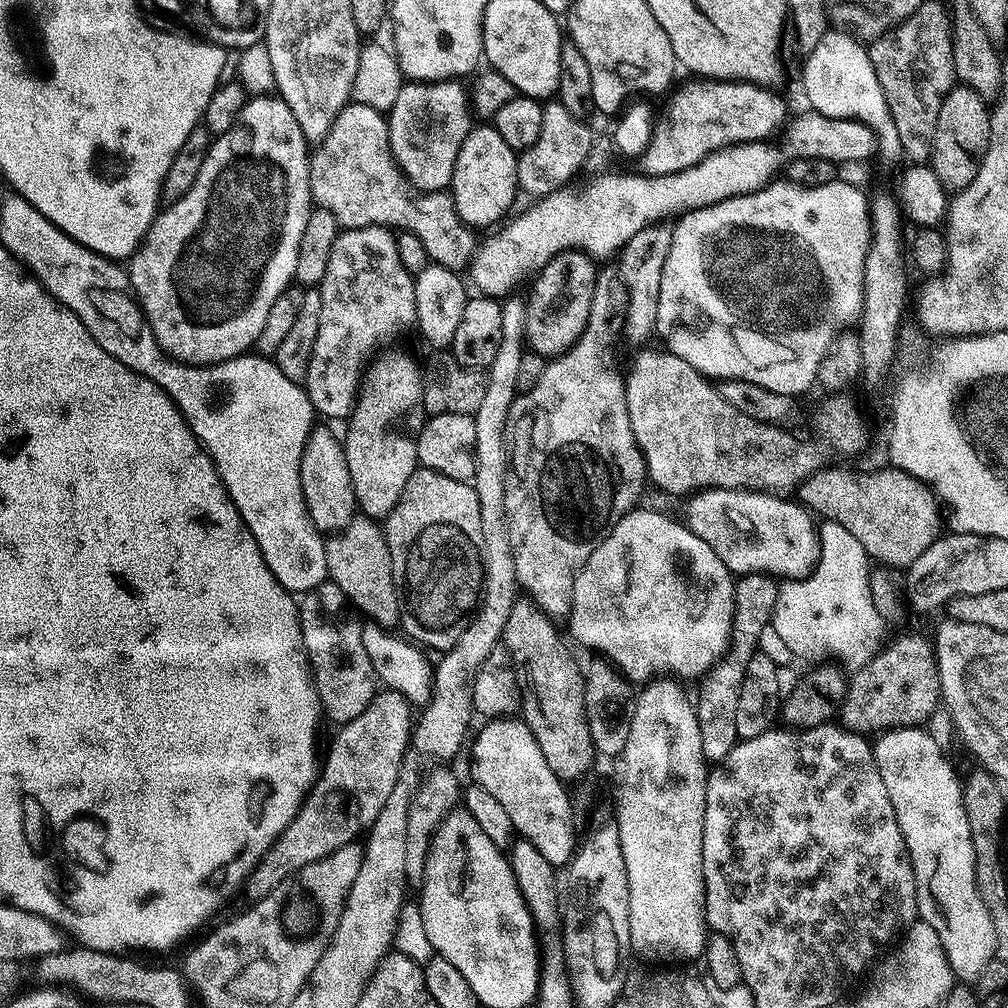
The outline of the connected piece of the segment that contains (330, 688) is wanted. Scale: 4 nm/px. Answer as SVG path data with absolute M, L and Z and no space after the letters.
M329 579L307 589L299 597L298 607L304 649L312 664L312 677L323 715L327 719L329 716L333 725L349 724L358 718L358 714L362 714L362 710L366 710L366 706L370 706L378 691L374 666L362 644L361 621L350 611L348 597Z

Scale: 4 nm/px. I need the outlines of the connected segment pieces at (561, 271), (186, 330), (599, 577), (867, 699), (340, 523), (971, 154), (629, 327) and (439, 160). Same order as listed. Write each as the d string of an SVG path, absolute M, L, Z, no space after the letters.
M573 250L553 256L546 267L535 273L531 281L532 289L529 290L528 296L526 295L524 306L524 342L531 351L545 358L555 358L562 355L570 346L574 346L574 342L584 333L586 318L590 318L590 302L594 298L597 271L597 265L591 256Z
M256 94L251 97L237 115L234 123L225 133L217 135L206 154L206 162L202 162L202 171L194 178L194 186L178 198L178 202L167 205L157 211L156 221L145 234L140 247L132 253L126 271L144 318L148 321L150 330L158 342L158 346L173 361L181 364L211 366L221 364L224 360L232 360L236 356L245 355L255 345L258 334L262 334L262 325L270 315L270 306L278 302L283 292L287 292L293 283L298 266L298 246L302 242L302 230L306 230L306 218L310 218L312 209L312 191L310 190L310 143L303 136L302 128L291 113L290 106L276 94Z
M637 506L621 518L610 530L610 534L604 536L604 541L590 554L586 566L576 575L574 582L574 594L572 595L572 611L566 617L568 628L572 631L572 636L584 648L593 648L596 654L607 658L629 681L639 682L649 681L654 672L663 669L668 670L673 677L696 676L703 677L704 673L723 656L725 649L728 648L730 638L730 622L734 614L734 576L728 571L727 566L710 550L707 539L699 531L688 527L687 523L671 520L668 516L663 516L660 512L651 512L648 508Z
M900 636L896 641L885 643L874 658L851 673L844 689L844 699L838 708L838 720L850 732L883 734L893 728L918 728L927 725L927 720L941 703L940 672L936 669L936 650L920 636Z
M324 422L313 427L300 459L302 498L317 533L320 534L341 531L358 512L354 486L350 482L350 466L346 466L343 439L339 435L335 436L327 427L331 428Z
M957 86L946 94L942 110L938 110L938 126L934 130L930 161L930 167L936 175L935 180L942 182L945 192L958 193L970 186L970 182L974 182L974 174L978 174L990 143L991 117L989 105L974 90Z
M653 226L638 231L626 242L618 253L618 271L628 291L626 322L623 339L636 346L644 346L648 339L653 339L658 318L658 294L662 290L662 270L666 264L666 254L672 245L672 228Z
M456 80L401 83L398 98L387 113L388 141L396 167L417 193L442 192L451 185L458 150L474 127L470 96L460 84Z

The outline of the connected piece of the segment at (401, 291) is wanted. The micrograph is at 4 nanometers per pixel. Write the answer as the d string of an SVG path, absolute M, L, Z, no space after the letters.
M371 224L365 228L349 228L341 231L334 242L334 250L330 250L330 262L326 262L326 274L318 286L322 298L322 315L318 321L318 338L314 338L314 354L310 358L310 370L302 385L307 392L313 409L320 412L325 421L347 421L356 405L358 389L365 371L364 363L368 355L379 344L384 344L403 324L413 325L416 320L416 303L414 302L413 273L402 266L402 258L398 258L398 246L393 229Z

